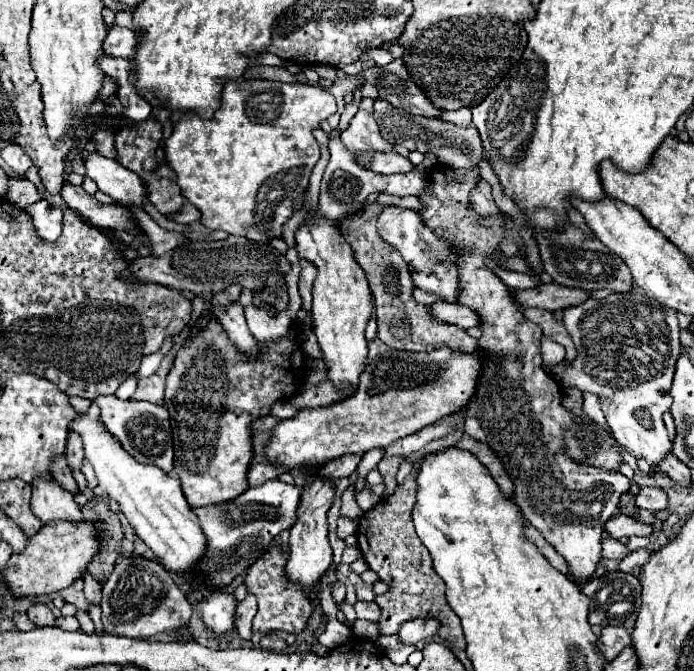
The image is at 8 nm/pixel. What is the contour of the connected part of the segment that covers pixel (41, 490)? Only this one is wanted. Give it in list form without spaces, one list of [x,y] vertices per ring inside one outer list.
[[[38,478],[32,482],[32,512],[46,524],[65,520],[80,522],[82,512],[74,502],[74,494],[64,490],[54,478],[44,480]]]

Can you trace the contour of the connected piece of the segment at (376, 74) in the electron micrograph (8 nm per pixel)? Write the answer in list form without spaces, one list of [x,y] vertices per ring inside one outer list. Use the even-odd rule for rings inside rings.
[[[396,58],[388,66],[374,66],[366,70],[364,80],[378,86],[380,98],[388,100],[392,106],[402,108],[410,114],[424,116],[424,118],[440,118],[442,110],[436,108],[424,92],[412,82],[410,74],[406,72],[406,66],[400,58]]]

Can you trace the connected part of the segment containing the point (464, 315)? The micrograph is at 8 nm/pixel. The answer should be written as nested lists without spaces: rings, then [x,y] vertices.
[[[448,302],[432,304],[430,306],[430,312],[438,320],[444,320],[448,324],[456,324],[460,328],[474,328],[474,326],[480,326],[482,324],[480,316],[472,308],[468,308],[464,304],[458,304],[458,302],[452,302],[452,304],[448,304]]]

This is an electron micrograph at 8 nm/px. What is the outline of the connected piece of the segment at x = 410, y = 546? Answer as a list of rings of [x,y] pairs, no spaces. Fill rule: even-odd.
[[[422,458],[414,462],[412,472],[406,476],[404,484],[396,486],[394,494],[384,498],[372,510],[364,512],[358,522],[358,548],[370,570],[374,570],[380,580],[384,580],[392,590],[378,596],[376,604],[382,610],[380,618],[380,634],[396,634],[400,624],[414,620],[414,618],[438,618],[442,622],[438,636],[442,640],[452,640],[456,648],[466,648],[460,618],[452,612],[450,604],[446,602],[446,584],[436,574],[432,566],[432,558],[424,548],[422,540],[418,538],[412,522],[412,508],[416,504],[416,472],[420,470]]]

